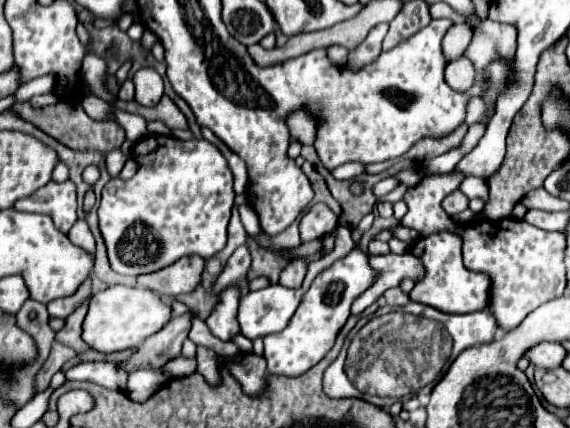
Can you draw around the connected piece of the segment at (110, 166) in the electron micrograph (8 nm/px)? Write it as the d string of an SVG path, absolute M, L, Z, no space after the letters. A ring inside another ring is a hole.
M118 148L114 152L104 154L104 162L106 162L108 172L112 177L118 177L127 159L128 157Z

